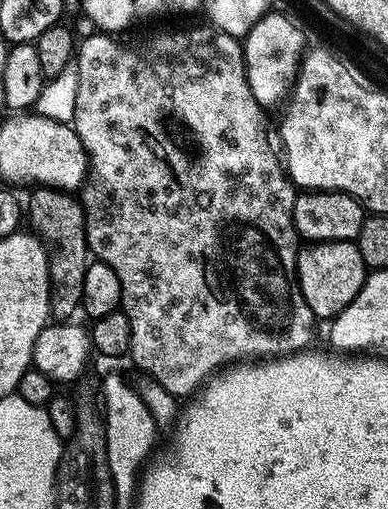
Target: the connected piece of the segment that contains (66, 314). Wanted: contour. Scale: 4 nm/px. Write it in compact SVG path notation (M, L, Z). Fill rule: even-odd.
M37 188L33 195L29 198L29 206L27 202L27 218L33 221L32 229L43 239L49 252L49 313L54 319L69 320L74 317L73 313L81 310L81 301L83 300L83 276L87 276L87 268L91 261L89 245L87 244L87 236L85 235L85 209L81 207L80 201L72 193L56 188Z

